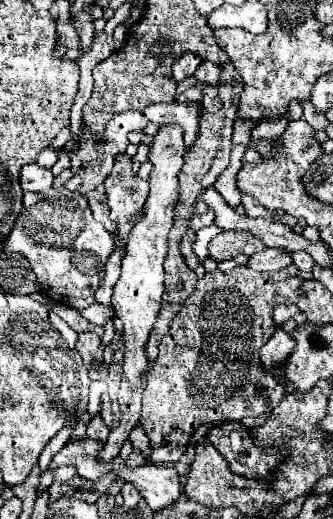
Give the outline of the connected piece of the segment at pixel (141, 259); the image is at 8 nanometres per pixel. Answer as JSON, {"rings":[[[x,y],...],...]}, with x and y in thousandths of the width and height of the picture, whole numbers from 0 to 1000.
{"rings":[[[492,241],[480,252],[462,260],[462,272],[450,276],[450,295],[444,306],[456,314],[456,333],[450,333],[450,376],[432,391],[432,422],[414,426],[396,445],[390,461],[378,468],[378,487],[366,499],[366,530],[342,553],[336,568],[336,592],[372,622],[372,730],[390,738],[396,750],[414,750],[426,742],[426,719],[438,715],[438,649],[450,645],[450,634],[462,630],[468,607],[480,599],[480,580],[492,565],[492,499],[505,484],[505,449],[517,441],[523,426],[523,403],[535,395],[541,364],[535,364],[535,333],[553,318],[553,268],[547,268],[547,245],[541,241]]]}

